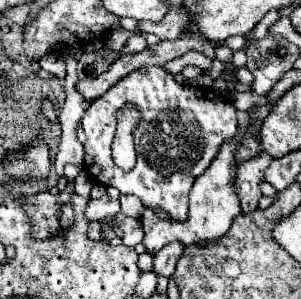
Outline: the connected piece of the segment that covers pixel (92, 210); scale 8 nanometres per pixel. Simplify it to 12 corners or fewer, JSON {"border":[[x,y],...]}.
{"border":[[110,196],[90,200],[86,220],[100,222],[120,212],[120,202]]}

